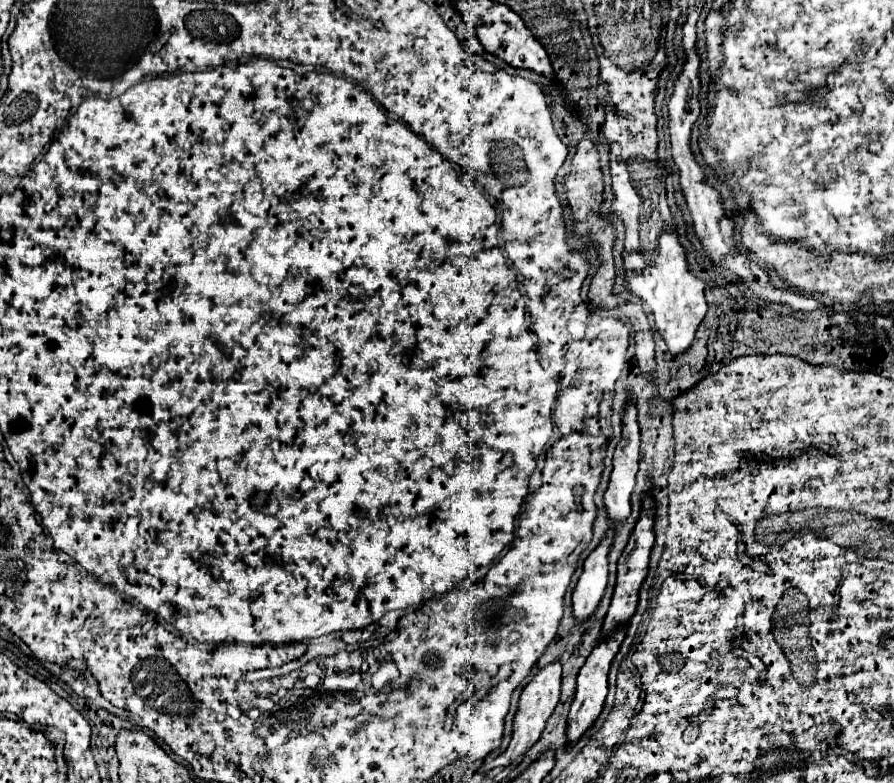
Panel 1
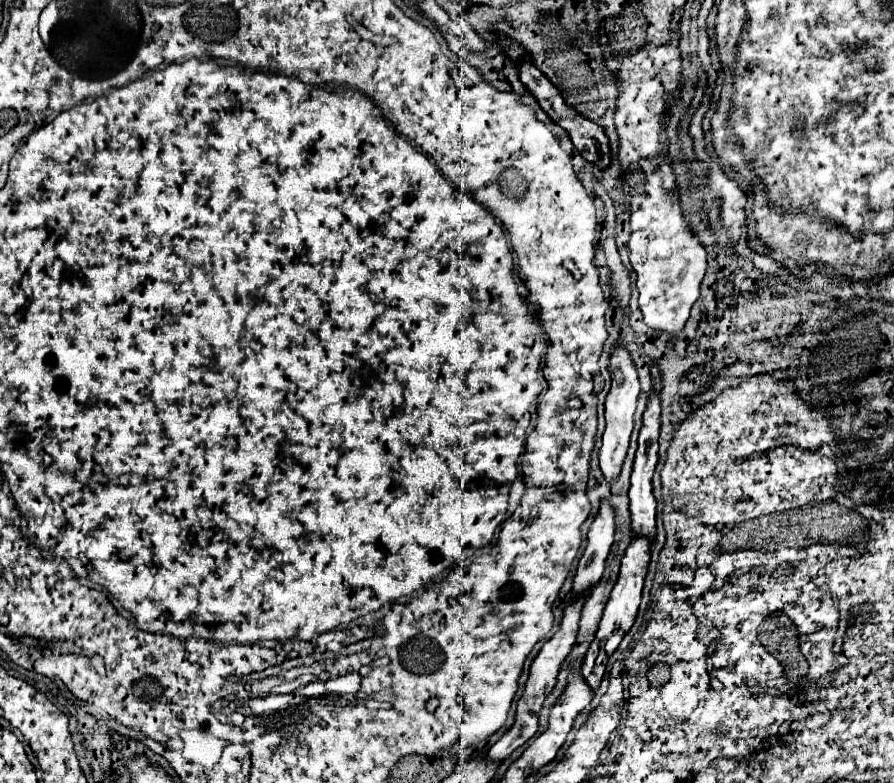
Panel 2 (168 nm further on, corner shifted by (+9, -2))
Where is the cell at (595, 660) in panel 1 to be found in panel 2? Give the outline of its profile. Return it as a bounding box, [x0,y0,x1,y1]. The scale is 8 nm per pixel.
[580,535,652,689]

